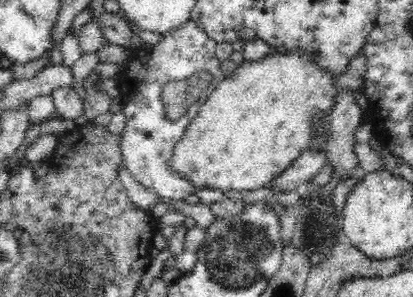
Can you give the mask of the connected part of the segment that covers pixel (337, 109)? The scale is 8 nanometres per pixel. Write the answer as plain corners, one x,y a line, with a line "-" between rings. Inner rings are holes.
342,88
335,97
329,112
331,134
324,148
326,159
333,165
332,178
339,176
342,180
361,173
354,151
354,134
362,124
363,111
357,104
353,91
349,88

